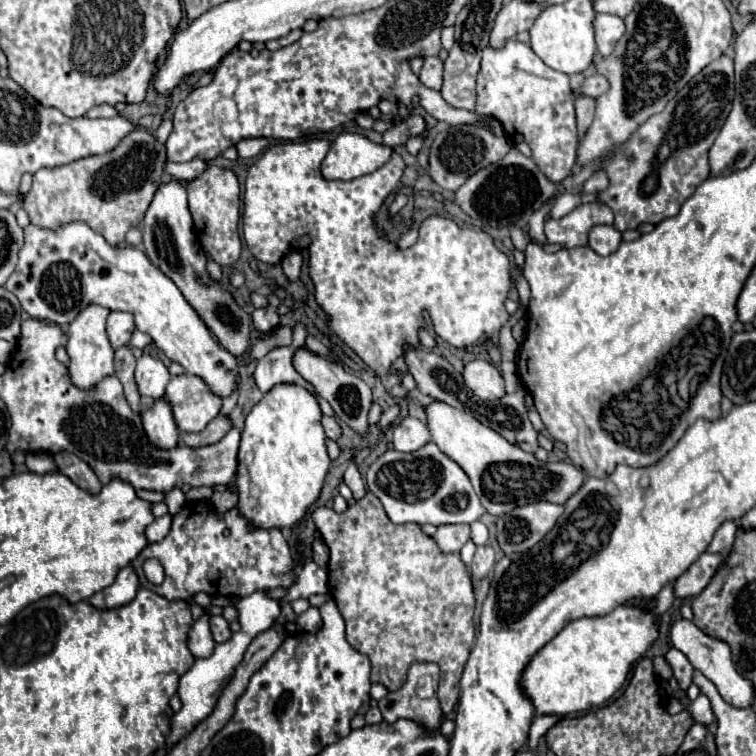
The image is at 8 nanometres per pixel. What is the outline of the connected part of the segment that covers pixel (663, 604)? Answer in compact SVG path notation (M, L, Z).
M667 584L659 594L657 594L657 608L655 614L663 614L671 604L673 604L675 596L673 596L673 584Z

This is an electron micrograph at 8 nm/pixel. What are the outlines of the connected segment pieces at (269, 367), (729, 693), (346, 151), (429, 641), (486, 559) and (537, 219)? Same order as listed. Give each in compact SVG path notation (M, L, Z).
M297 324L293 336L295 338L293 338L293 342L289 346L273 348L265 358L261 358L257 362L255 382L257 382L257 386L259 386L261 392L269 392L277 384L297 384L297 386L303 386L305 390L309 390L317 398L323 414L333 416L331 406L315 392L315 388L311 388L311 384L307 384L307 380L303 380L303 376L299 376L299 372L293 366L293 356L297 352L297 348L303 346L303 338L305 338L303 324Z
M679 620L671 626L671 640L673 640L673 646L677 650L681 650L689 662L699 670L703 672L719 690L719 694L723 696L723 700L735 708L749 708L753 704L753 696L755 696L755 690L753 690L753 684L751 680L743 678L733 662L731 662L731 650L725 642L717 640L717 638L711 638L707 636L705 632L701 632L691 620Z
M341 132L331 144L321 172L327 180L353 180L381 168L391 158L391 152L393 148L375 144L361 134Z
M373 492L341 514L319 506L313 520L331 552L329 594L345 620L347 642L371 660L371 682L397 690L411 662L435 662L441 668L439 704L449 714L459 700L459 678L475 638L473 582L459 554L439 552L419 524L393 524Z
M489 544L485 546L477 546L477 552L475 552L475 558L473 558L473 564L471 564L471 574L475 578L485 578L491 568L495 564L495 552Z
M547 200L547 204L543 204L543 208L539 208L537 212L533 212L531 218L529 218L529 236L533 240L537 240L539 244L547 244L547 236L543 232L543 224L545 224L545 216L549 214L553 202L555 200Z

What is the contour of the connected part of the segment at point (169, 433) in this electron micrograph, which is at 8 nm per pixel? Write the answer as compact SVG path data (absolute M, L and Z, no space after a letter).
M167 398L155 400L151 410L141 412L145 432L149 440L159 448L173 448L179 442L179 428L175 424L175 416L171 412L171 404L167 404Z

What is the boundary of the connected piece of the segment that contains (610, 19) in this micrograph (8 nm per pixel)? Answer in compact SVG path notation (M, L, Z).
M597 14L595 16L595 40L597 52L601 56L609 56L615 50L615 44L623 36L623 20L611 14Z

